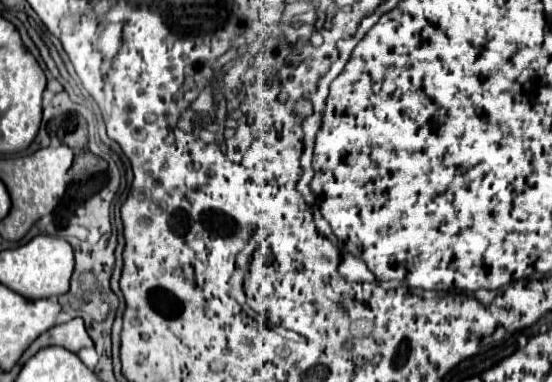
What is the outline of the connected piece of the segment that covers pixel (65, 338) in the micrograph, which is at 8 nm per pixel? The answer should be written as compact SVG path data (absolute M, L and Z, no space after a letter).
M70 319L68 323L62 323L62 325L56 325L52 327L50 331L42 333L26 351L24 355L20 357L18 365L24 365L32 355L36 355L38 349L46 347L46 345L60 345L68 351L74 351L78 353L82 347L94 347L86 327L84 327L84 321L82 319Z

